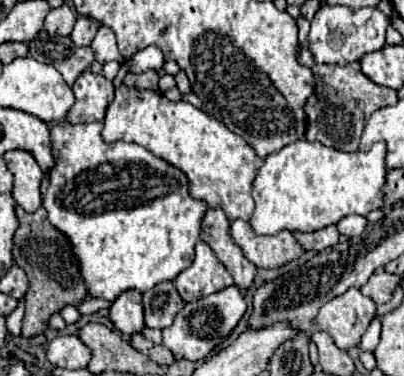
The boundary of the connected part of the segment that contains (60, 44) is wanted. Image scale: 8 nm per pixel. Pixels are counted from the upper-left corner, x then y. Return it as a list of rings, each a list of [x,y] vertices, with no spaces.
[[[41,31],[29,43],[29,55],[37,61],[53,65],[63,75],[67,85],[73,85],[75,79],[95,61],[91,47],[77,47],[71,37],[51,37],[47,31]]]

